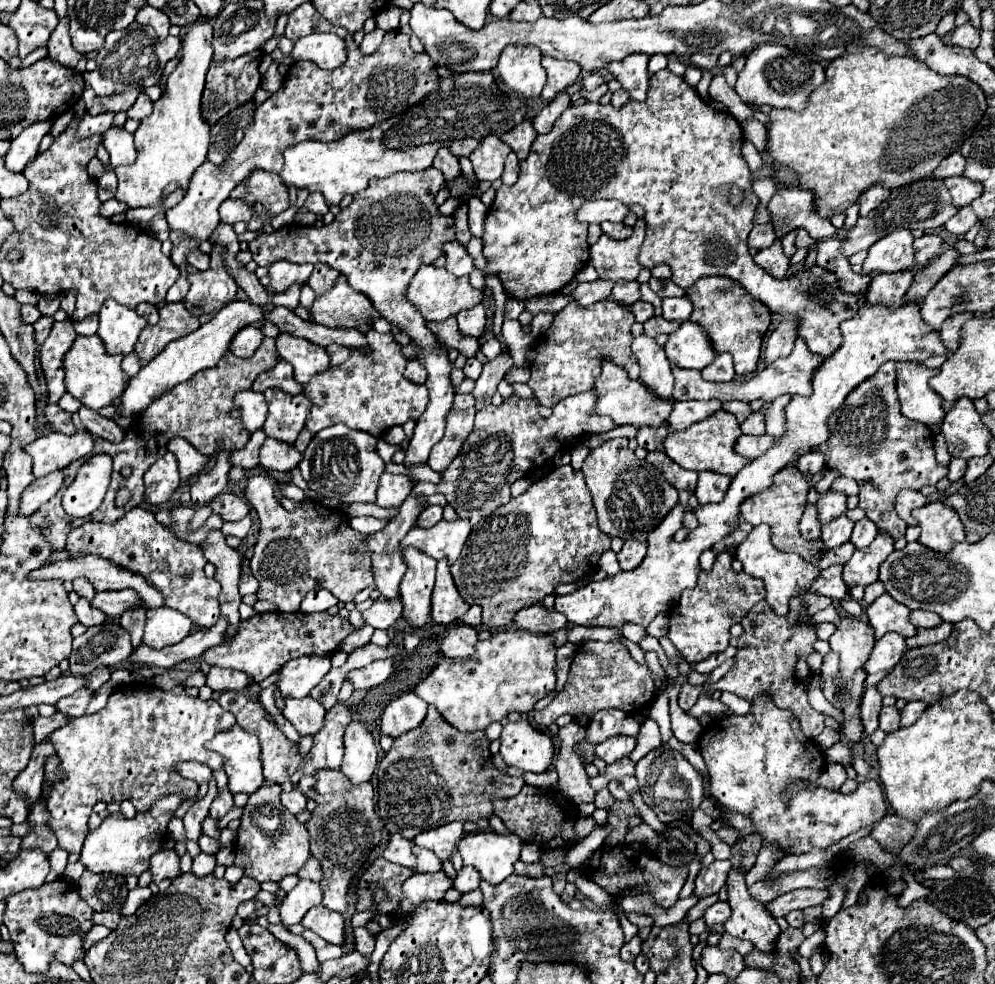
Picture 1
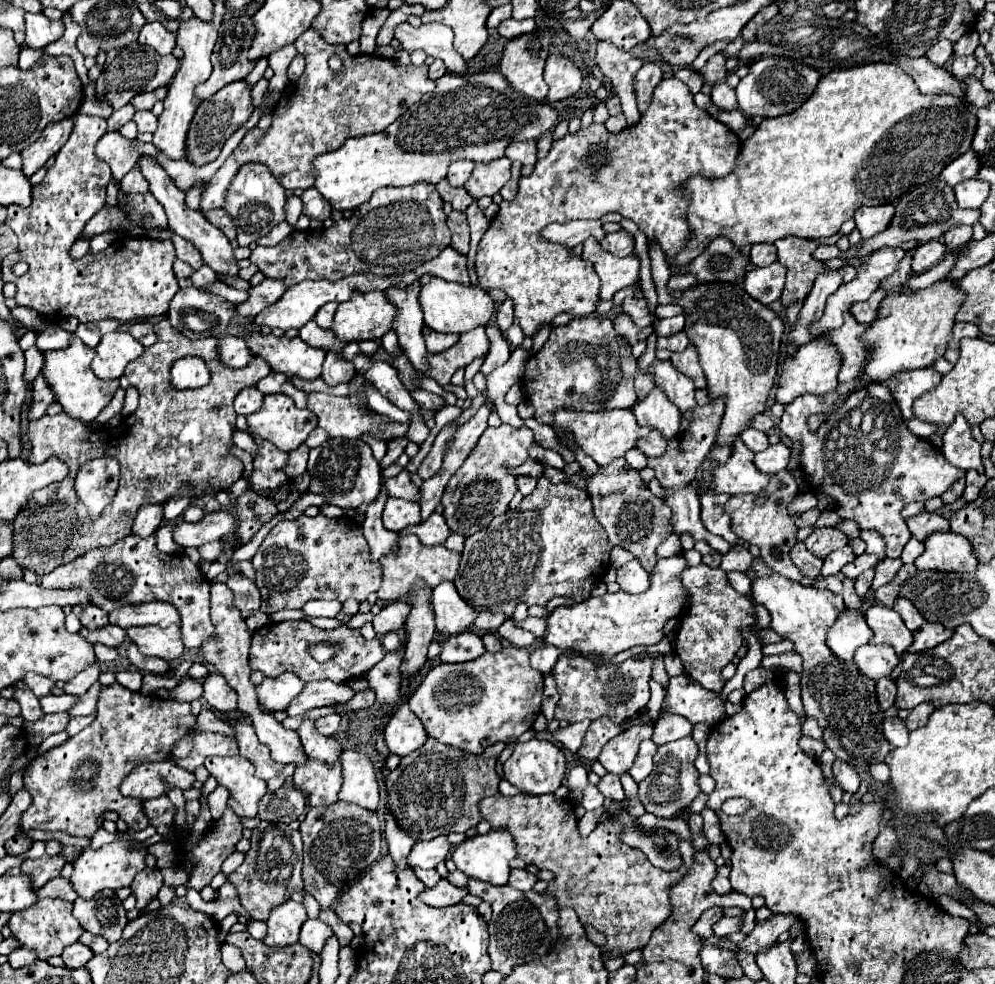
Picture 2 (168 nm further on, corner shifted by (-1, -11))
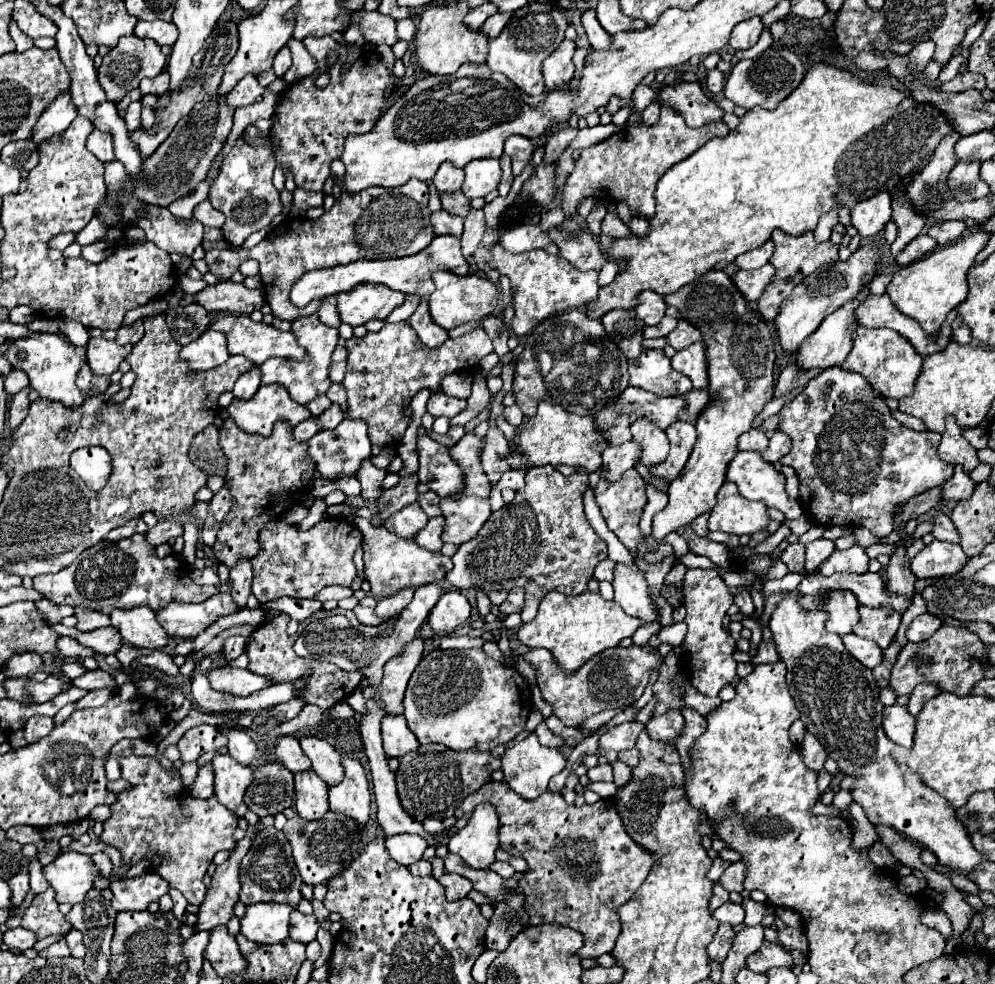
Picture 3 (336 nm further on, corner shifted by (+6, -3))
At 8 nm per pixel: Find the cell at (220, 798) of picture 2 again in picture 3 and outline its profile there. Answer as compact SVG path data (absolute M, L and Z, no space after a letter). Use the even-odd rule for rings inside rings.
M207 763L205 767L199 769L199 775L197 775L197 779L195 779L193 787L191 787L191 795L195 795L197 799L209 799L209 797L213 797L213 793L215 793L213 779L215 779L213 767L211 767L211 763Z

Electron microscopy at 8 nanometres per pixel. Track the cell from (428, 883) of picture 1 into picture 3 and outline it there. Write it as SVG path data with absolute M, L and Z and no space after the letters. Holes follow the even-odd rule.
M445 873L437 879L443 887L445 887L445 897L449 901L457 901L457 899L463 899L469 891L471 891L471 883L455 873Z

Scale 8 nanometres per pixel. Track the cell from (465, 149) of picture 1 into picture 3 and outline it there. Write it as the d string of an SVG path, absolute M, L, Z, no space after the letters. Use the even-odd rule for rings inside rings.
M451 161L443 163L437 171L437 175L433 177L433 185L437 187L437 191L457 191L461 189L461 183L465 179L465 173L461 167L455 167Z

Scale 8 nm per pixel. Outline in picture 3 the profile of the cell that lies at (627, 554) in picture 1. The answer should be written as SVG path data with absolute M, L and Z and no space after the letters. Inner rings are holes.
M635 563L615 565L613 589L615 589L615 601L623 607L627 615L639 617L647 623L657 619L657 613L653 611L653 605L647 595L647 581Z

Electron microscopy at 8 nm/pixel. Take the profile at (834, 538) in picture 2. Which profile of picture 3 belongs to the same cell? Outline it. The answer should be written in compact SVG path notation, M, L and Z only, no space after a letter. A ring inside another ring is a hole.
M819 537L811 543L805 545L807 553L805 553L805 569L809 573L817 571L819 569L819 563L823 563L823 559L827 559L827 555L831 555L831 551L835 549L835 543L831 539L825 539L825 537Z

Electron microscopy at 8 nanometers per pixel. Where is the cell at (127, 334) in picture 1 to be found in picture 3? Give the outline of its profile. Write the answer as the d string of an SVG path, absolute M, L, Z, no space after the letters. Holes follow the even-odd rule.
M91 337L87 343L87 363L95 375L111 375L119 369L119 363L131 353L133 345L119 345L115 339Z

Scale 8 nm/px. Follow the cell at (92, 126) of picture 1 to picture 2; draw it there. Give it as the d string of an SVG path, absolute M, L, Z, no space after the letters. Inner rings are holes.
M128 103L128 105L124 105L122 109L118 109L118 111L112 113L112 117L108 119L108 131L118 131L118 129L120 129L124 123L128 123L132 117L134 117L134 107Z

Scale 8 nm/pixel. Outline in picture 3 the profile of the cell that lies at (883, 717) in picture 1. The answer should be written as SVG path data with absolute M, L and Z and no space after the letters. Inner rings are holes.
M891 705L883 709L883 729L887 737L897 745L911 745L915 731L915 717L901 705Z

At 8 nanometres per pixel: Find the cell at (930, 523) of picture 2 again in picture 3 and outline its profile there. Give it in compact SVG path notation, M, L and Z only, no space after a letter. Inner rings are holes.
M947 515L931 517L931 523L933 523L933 531L931 531L931 535L933 535L935 539L939 539L939 541L953 541L953 543L959 541L957 529L955 529L953 521L951 521Z

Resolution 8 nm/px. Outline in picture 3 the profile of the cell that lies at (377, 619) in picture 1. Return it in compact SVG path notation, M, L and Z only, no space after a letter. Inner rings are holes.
M403 589L387 599L379 599L377 601L377 607L375 607L375 615L377 617L383 617L383 619L393 619L399 615L399 611L403 611L411 599L413 599L413 589Z

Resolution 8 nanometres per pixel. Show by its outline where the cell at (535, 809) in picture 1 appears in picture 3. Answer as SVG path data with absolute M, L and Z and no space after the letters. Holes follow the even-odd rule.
M491 781L479 791L467 795L467 799L457 807L455 817L469 819L479 803L491 803L497 809L497 815L501 819L501 849L515 857L523 857L529 865L525 877L519 881L519 887L515 891L523 891L523 895L527 895L527 907L531 907L531 925L559 923L579 931L585 937L585 945L577 951L581 959L597 959L605 953L611 953L621 933L621 919L617 909L627 903L631 895L635 895L657 859L657 855L653 855L651 851L643 851L643 847L627 835L613 799L601 799L595 805L583 807L567 805L561 793L553 791L545 791L537 799L521 799L507 783Z

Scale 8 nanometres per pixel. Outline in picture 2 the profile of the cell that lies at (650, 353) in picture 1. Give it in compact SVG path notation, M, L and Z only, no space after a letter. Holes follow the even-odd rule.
M652 389L652 393L634 407L634 415L640 425L660 431L666 439L674 439L680 429L680 411L660 389Z

